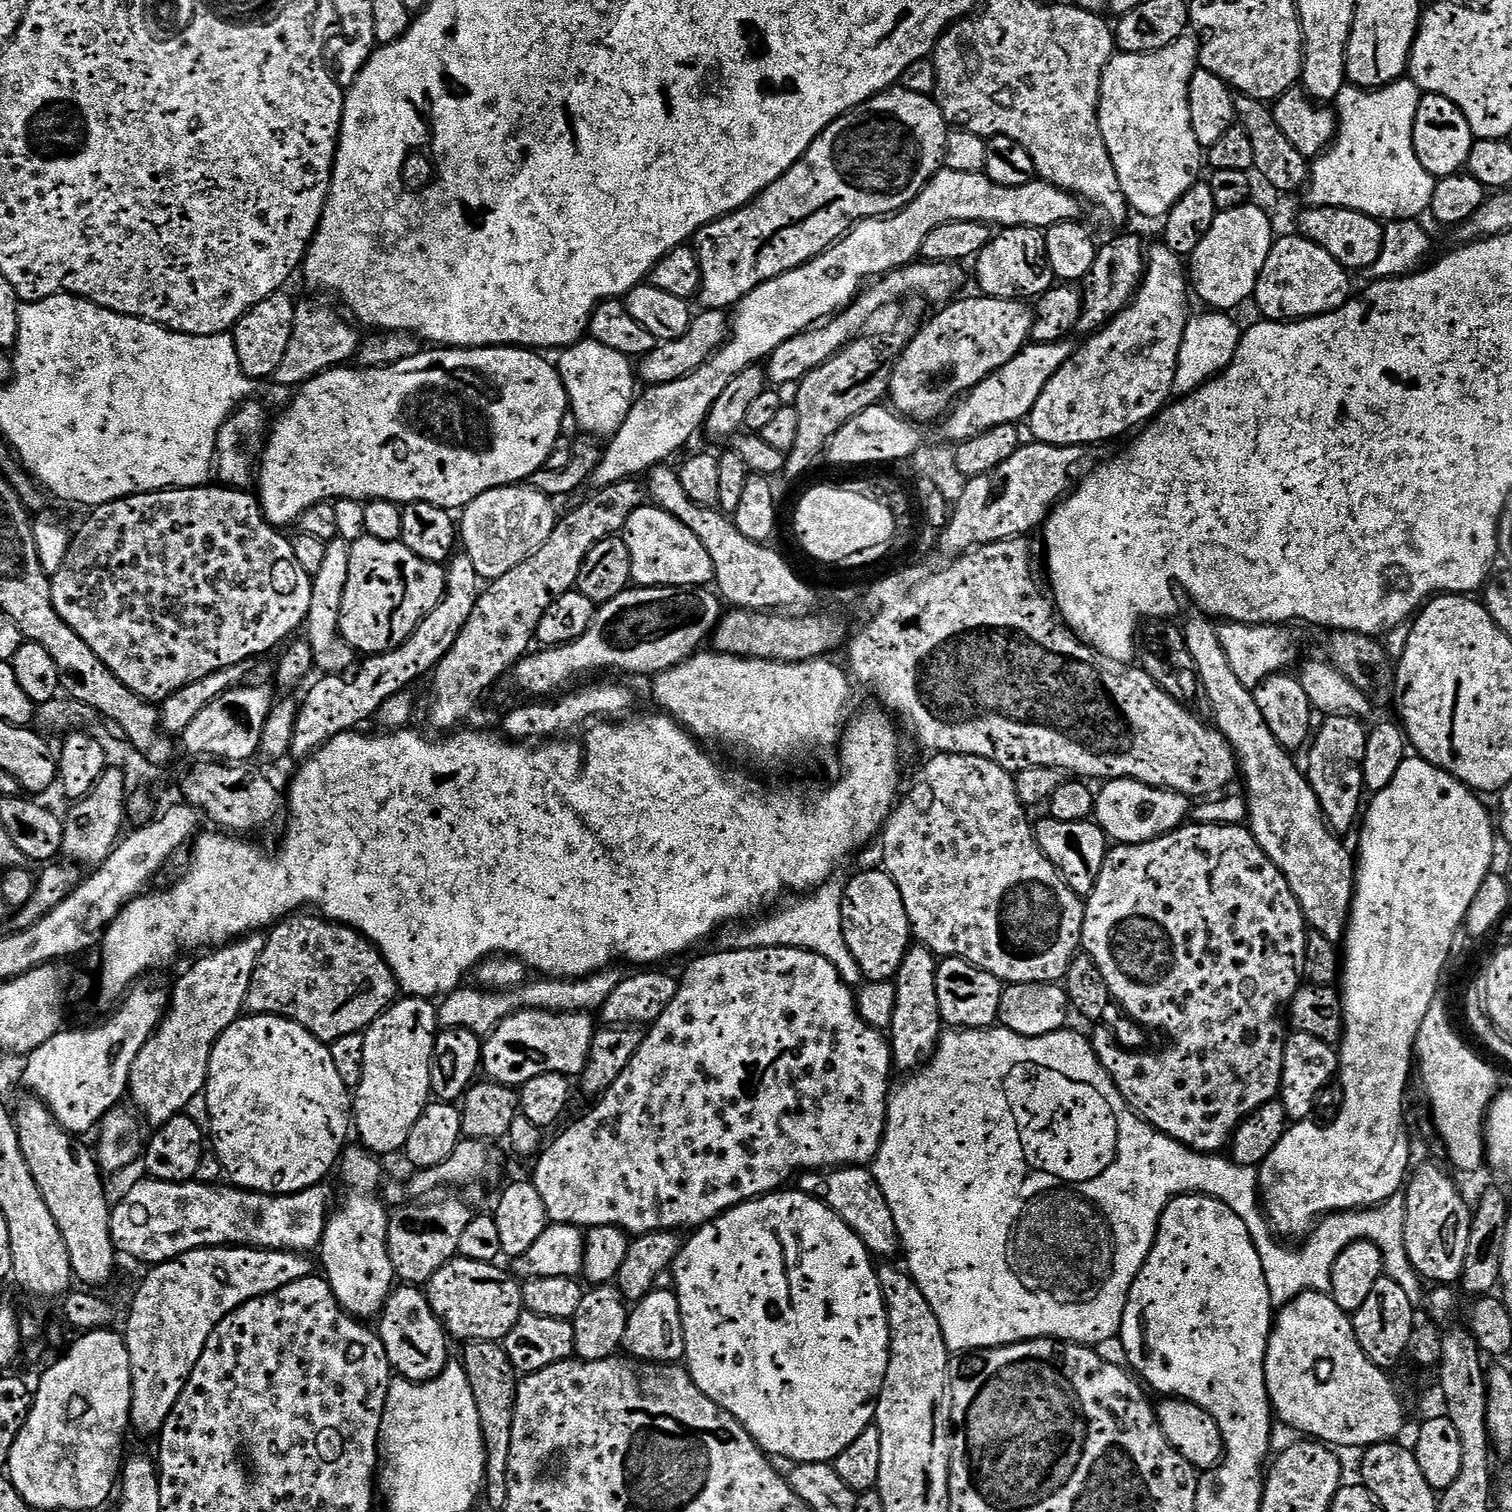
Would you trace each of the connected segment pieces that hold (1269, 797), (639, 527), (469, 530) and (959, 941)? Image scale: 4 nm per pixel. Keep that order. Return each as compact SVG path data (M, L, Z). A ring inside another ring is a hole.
M1196 614L1193 620L1183 621L1182 631L1190 650L1190 658L1194 658L1194 666L1204 686L1207 705L1212 706L1212 712L1216 715L1214 726L1228 739L1242 780L1244 776L1242 792L1248 802L1247 823L1251 834L1261 850L1274 862L1274 866L1278 866L1286 882L1290 882L1290 890L1294 890L1294 898L1298 898L1298 906L1309 929L1330 938L1332 944L1339 945L1348 931L1348 921L1352 919L1352 894L1356 891L1358 871L1353 853L1351 856L1344 849L1344 844L1340 841L1343 839L1328 827L1328 821L1324 819L1324 812L1320 809L1307 775L1301 769L1299 772L1292 761L1295 760L1293 753L1284 748L1278 738L1274 738L1274 734L1270 734L1270 726L1266 726L1266 718L1262 718L1262 710L1258 710L1255 691L1242 686L1234 670L1230 670L1230 662L1226 662L1226 650L1222 650L1217 625L1209 617Z
M645 506L630 514L622 533L626 550L630 550L633 581L642 588L702 588L713 583L716 571L706 546L678 518L666 510Z
M509 486L506 488L491 488L486 494L478 494L465 506L458 516L458 540L462 545L463 555L474 562L474 570L478 570L481 581L491 582L502 578L502 574L510 574L514 566L526 562L530 554L534 554L550 538L558 519L558 511L553 497L534 490L531 486Z
M937 752L927 757L924 769L912 780L912 789L905 791L899 797L898 803L893 807L888 823L882 829L884 840L883 871L894 878L894 886L898 886L902 894L902 902L906 905L906 918L910 918L912 935L923 947L929 948L938 958L951 958L965 960L975 966L994 974L1005 985L1044 983L1055 984L1063 981L1070 962L1081 951L1080 935L1084 921L1084 900L1066 886L1062 874L1042 854L1036 841L1033 821L1028 821L1029 809L1018 798L1016 778L1013 773L1007 772L998 762L981 756L970 754L950 754Z

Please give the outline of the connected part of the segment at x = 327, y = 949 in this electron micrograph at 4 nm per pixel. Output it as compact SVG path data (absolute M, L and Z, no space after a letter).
M301 910L291 916L285 916L267 933L264 949L258 958L258 966L254 966L254 974L250 978L246 1008L249 1013L257 1016L284 1016L288 1020L298 1022L307 1032L314 1034L317 1038L323 1040L325 1044L331 1046L338 1038L346 1038L346 1034L363 1033L391 1004L396 1003L397 999L396 975L390 970L390 966L384 960L383 954L363 934L354 931L353 928L346 927L345 924L335 924L334 921L326 920L319 914L309 914L307 911Z

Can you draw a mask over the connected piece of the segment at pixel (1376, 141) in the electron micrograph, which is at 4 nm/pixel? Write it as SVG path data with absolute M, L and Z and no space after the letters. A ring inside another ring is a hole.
M1411 78L1395 80L1385 88L1357 88L1345 83L1337 94L1334 111L1338 117L1336 138L1328 151L1315 157L1310 164L1310 179L1306 185L1307 203L1314 208L1345 208L1374 216L1381 222L1416 220L1432 207L1437 177L1431 176L1414 154L1414 118L1418 114L1421 90Z

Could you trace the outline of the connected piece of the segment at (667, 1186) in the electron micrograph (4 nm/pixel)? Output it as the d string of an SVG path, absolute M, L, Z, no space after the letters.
M730 948L719 951L708 952L705 956L700 956L697 960L689 962L684 976L681 975L679 977L680 985L678 986L678 994L674 994L674 1002L670 1002L670 1006L666 1006L666 1010L662 1010L660 1017L647 1029L642 1046L638 1046L634 1058L630 1058L630 1066L626 1066L626 1070L622 1070L622 1074L618 1074L618 1082L614 1082L614 1086L606 1089L604 1095L593 1103L596 1105L593 1106L592 1112L586 1113L577 1124L570 1125L553 1144L551 1141L541 1151L538 1159L535 1161L535 1164L537 1164L534 1183L538 1194L542 1194L542 1202L546 1206L548 1219L551 1223L575 1224L581 1230L597 1228L598 1226L614 1226L615 1228L621 1228L623 1232L629 1233L633 1237L644 1236L648 1232L681 1230L680 1228L695 1230L701 1224L708 1224L712 1220L716 1220L722 1213L728 1212L731 1208L737 1208L737 1206L745 1204L748 1200L759 1200L762 1196L770 1196L774 1192L781 1191L787 1185L784 1183L792 1175L795 1177L797 1174L806 1172L819 1172L845 1166L868 1166L875 1160L878 1150L882 1146L884 1127L888 1121L888 1097L890 1095L888 1079L891 1078L892 1072L894 1073L892 1046L889 1037L881 1029L872 1028L866 1022L862 1022L862 1018L856 1009L856 992L853 985L847 984L838 974L836 967L826 958L801 948Z

